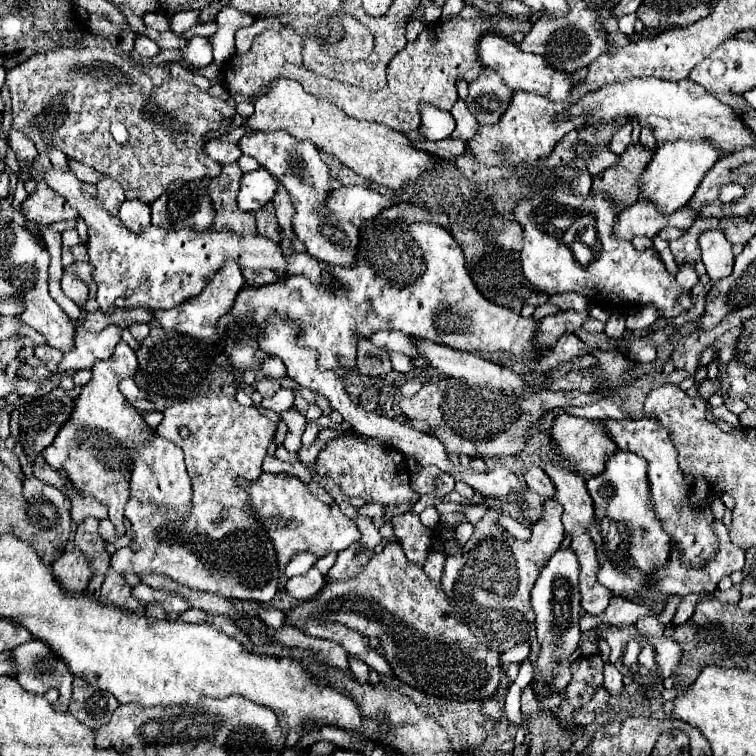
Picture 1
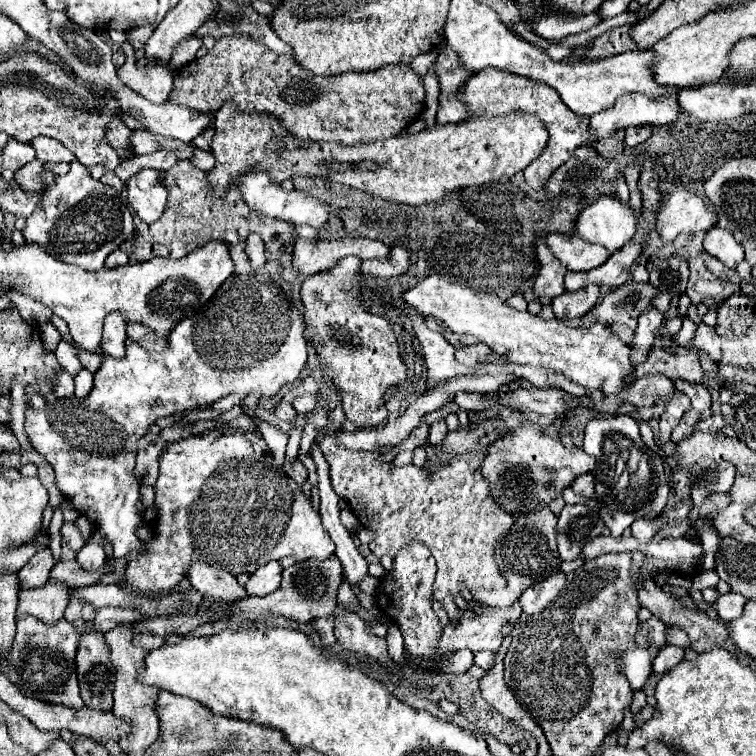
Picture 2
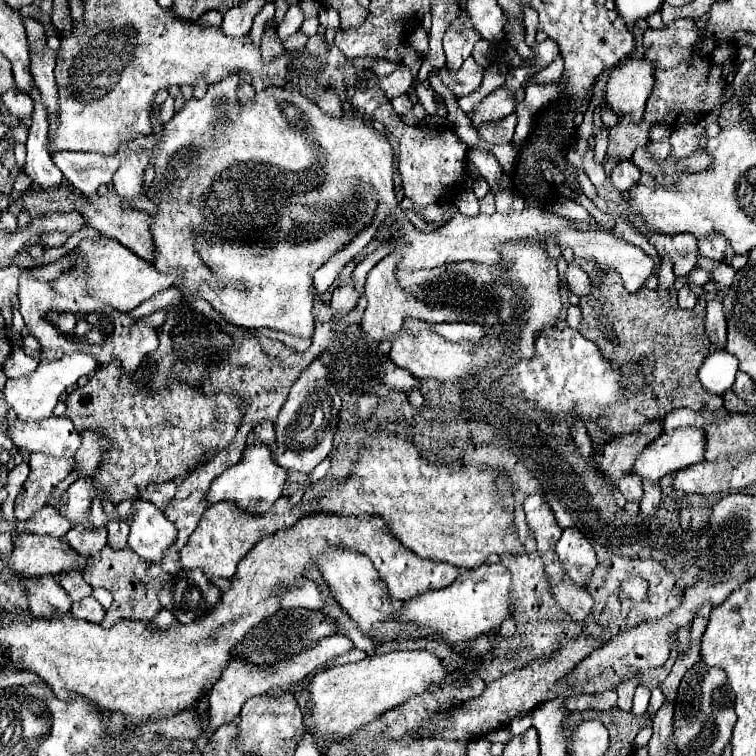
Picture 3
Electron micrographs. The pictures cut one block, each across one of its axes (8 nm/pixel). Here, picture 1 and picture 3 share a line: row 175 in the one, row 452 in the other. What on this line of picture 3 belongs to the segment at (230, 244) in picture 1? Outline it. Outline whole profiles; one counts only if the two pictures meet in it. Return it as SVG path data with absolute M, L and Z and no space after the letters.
M46 418L38 422L22 422L16 420L8 424L8 436L16 448L24 448L28 452L44 452L50 456L74 456L80 446L80 436L72 424L72 420Z

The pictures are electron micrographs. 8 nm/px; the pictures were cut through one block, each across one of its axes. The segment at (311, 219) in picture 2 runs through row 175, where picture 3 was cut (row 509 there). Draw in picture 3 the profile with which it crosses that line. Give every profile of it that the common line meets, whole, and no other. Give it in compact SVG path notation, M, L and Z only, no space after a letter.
M252 444L244 450L242 462L228 468L212 482L210 490L206 492L206 502L208 506L212 506L222 500L232 500L250 514L264 514L282 496L284 480L286 480L286 470L282 470L272 462L272 450L268 446Z

